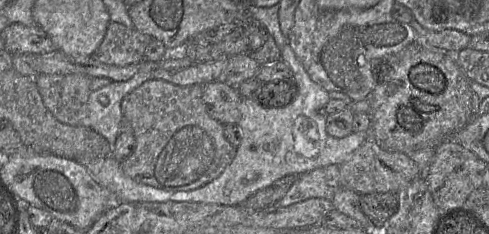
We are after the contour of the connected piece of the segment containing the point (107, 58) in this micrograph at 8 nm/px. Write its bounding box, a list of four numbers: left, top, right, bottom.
[91,22,152,67]

